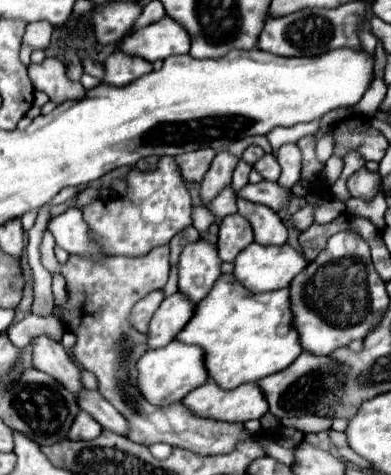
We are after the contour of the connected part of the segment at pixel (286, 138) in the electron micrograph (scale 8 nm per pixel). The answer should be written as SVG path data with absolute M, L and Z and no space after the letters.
M312 121L309 123L299 123L292 127L278 127L274 128L267 138L273 146L273 154L276 157L276 152L285 143L296 143L300 138L306 135L313 135L320 129L319 121Z

